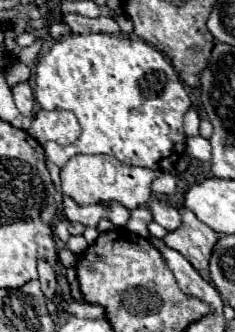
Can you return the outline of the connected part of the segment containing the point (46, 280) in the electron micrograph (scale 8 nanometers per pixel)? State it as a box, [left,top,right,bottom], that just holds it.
[38,259,58,315]

